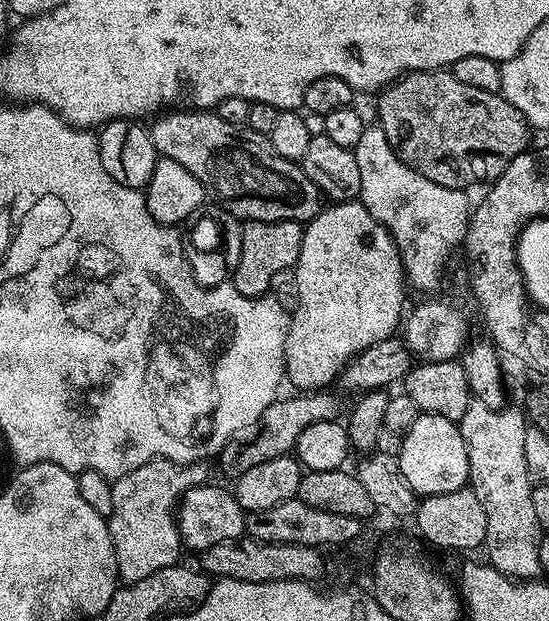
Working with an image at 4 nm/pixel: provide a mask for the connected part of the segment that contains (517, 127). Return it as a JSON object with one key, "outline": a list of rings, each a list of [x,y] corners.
{"outline":[[[418,69],[416,73],[404,73],[399,80],[386,86],[378,97],[378,128],[385,131],[389,143],[399,152],[400,159],[406,165],[433,179],[433,183],[441,183],[441,187],[466,190],[467,185],[475,185],[478,181],[496,181],[505,167],[509,167],[517,155],[525,152],[527,140],[533,134],[532,126],[527,124],[523,113],[503,98],[502,93],[468,87],[447,69]]]}

